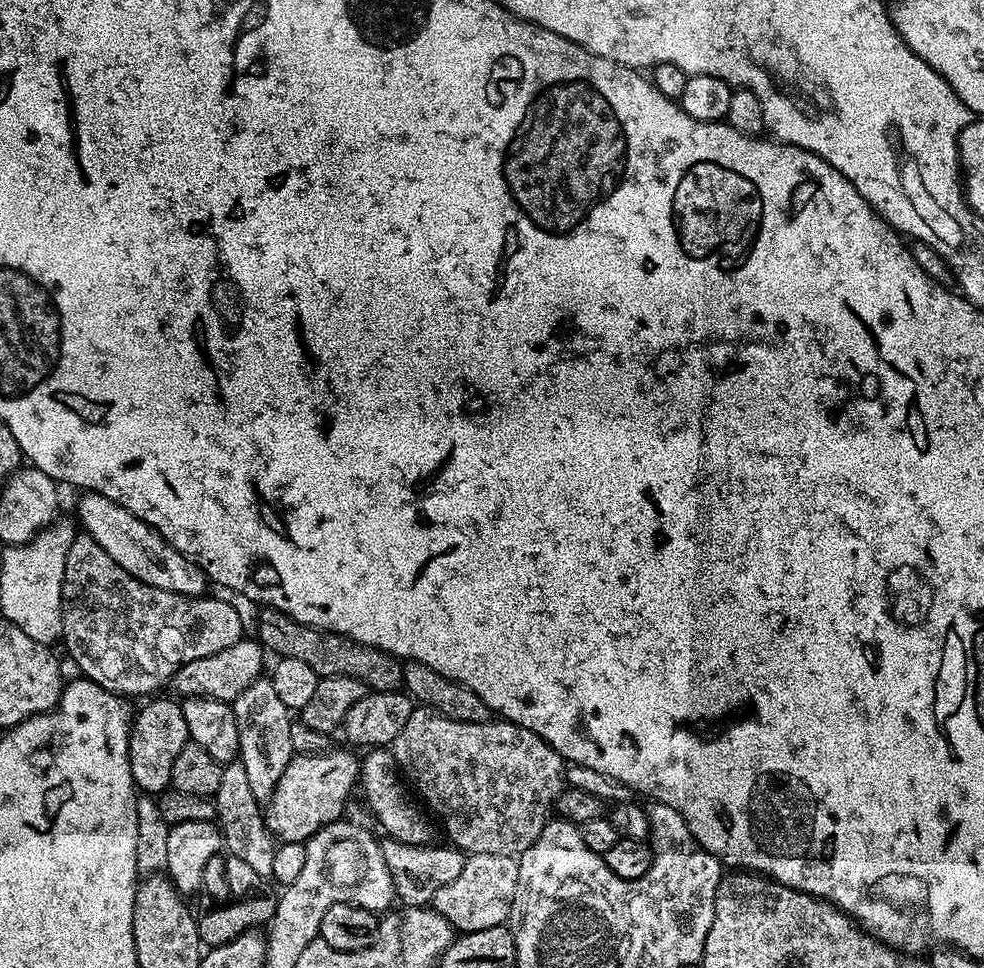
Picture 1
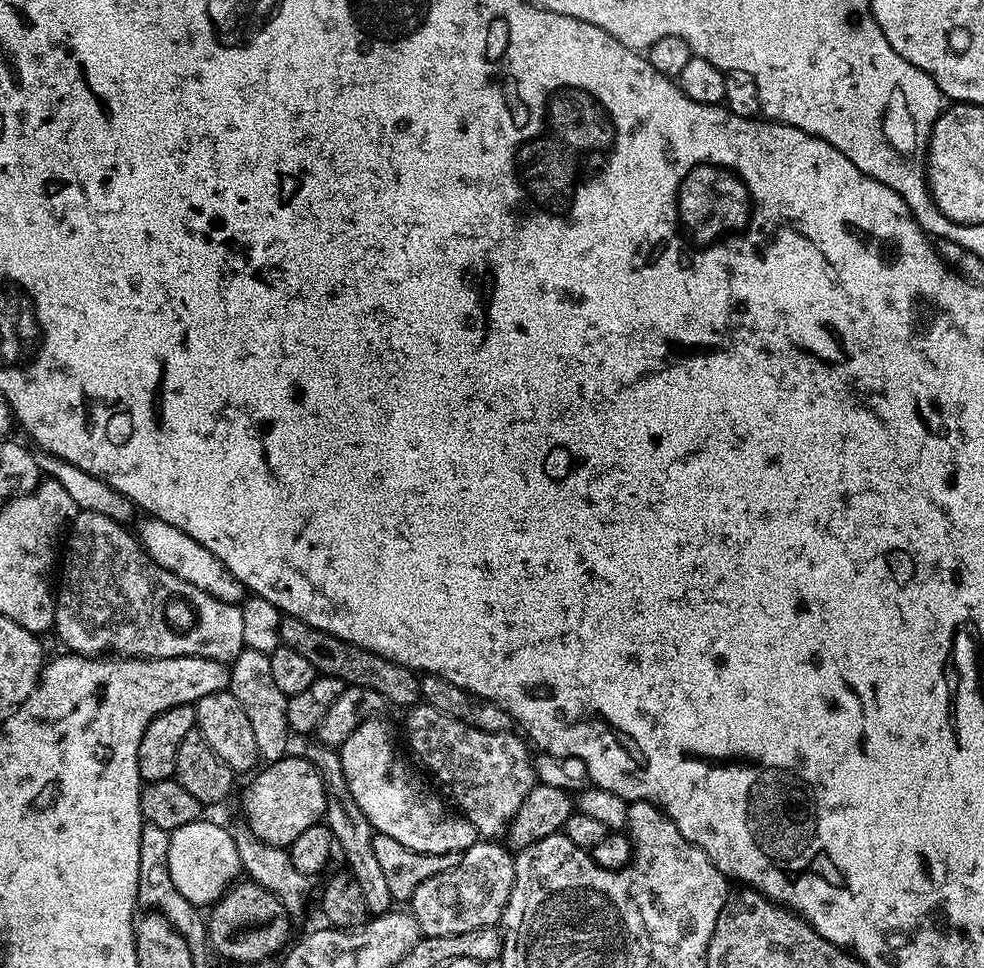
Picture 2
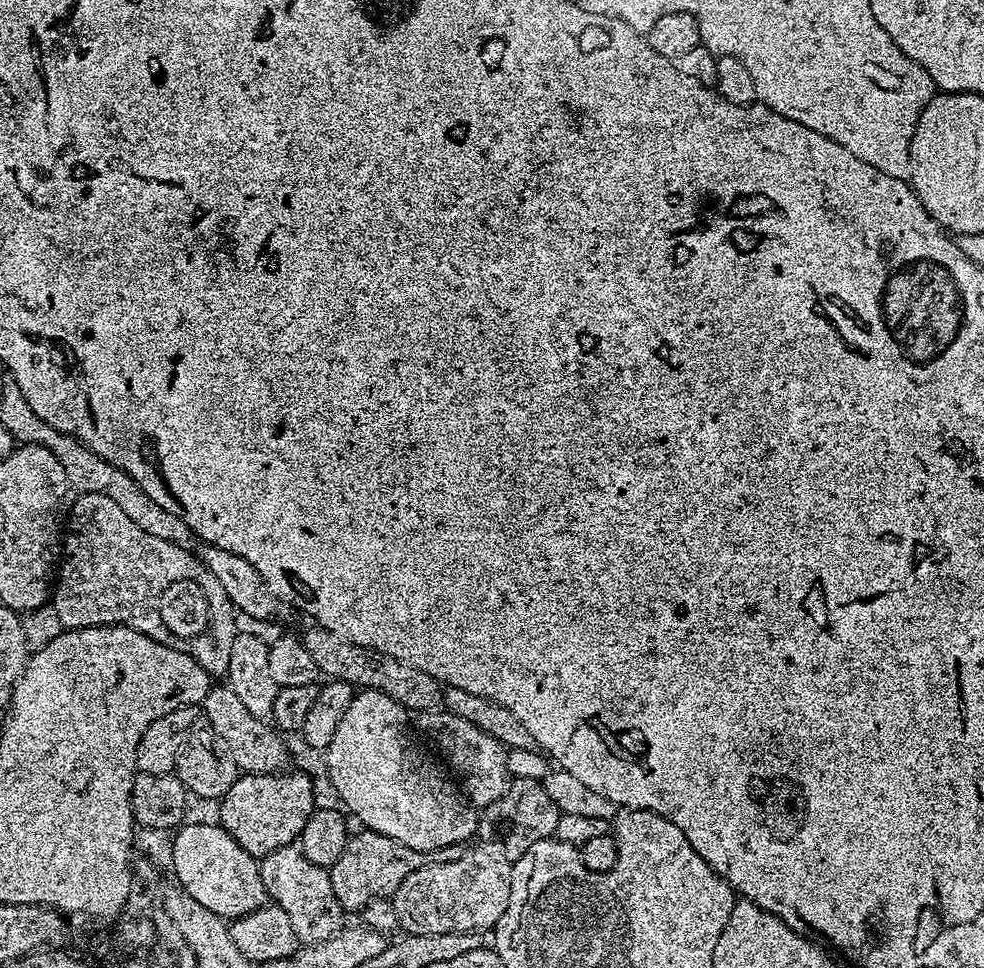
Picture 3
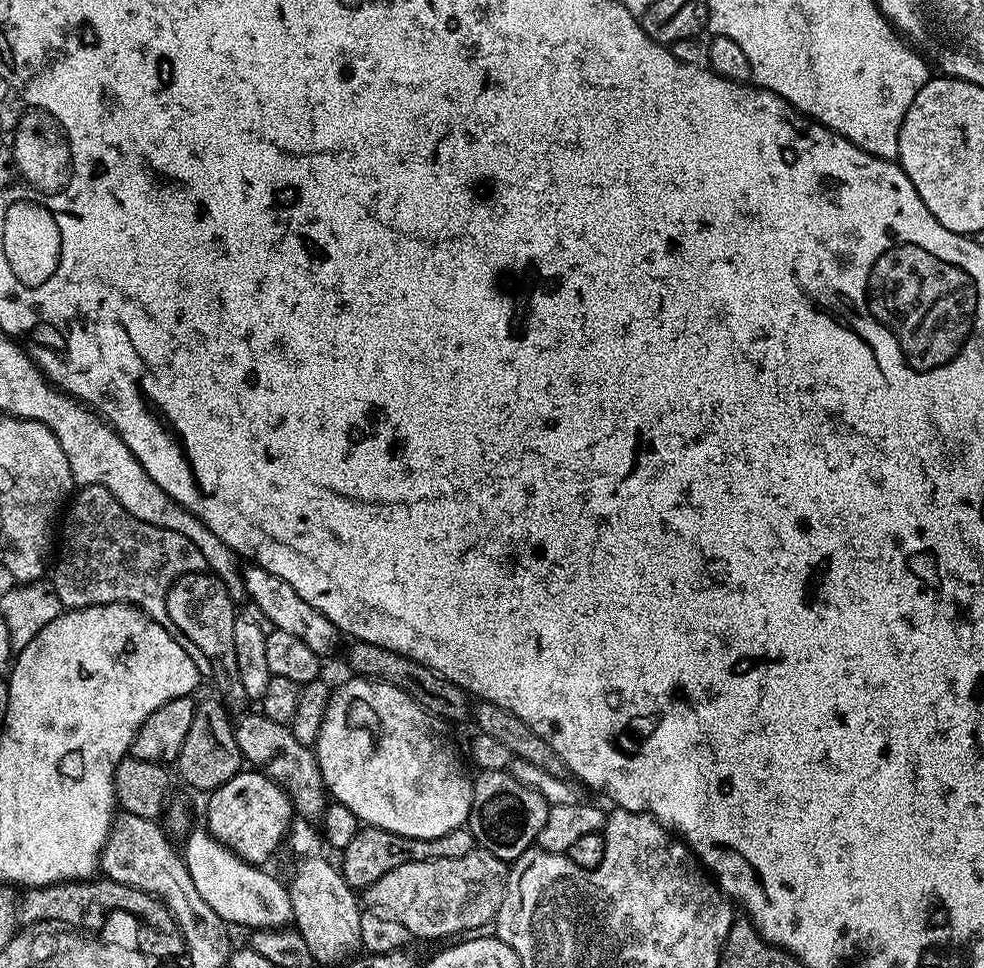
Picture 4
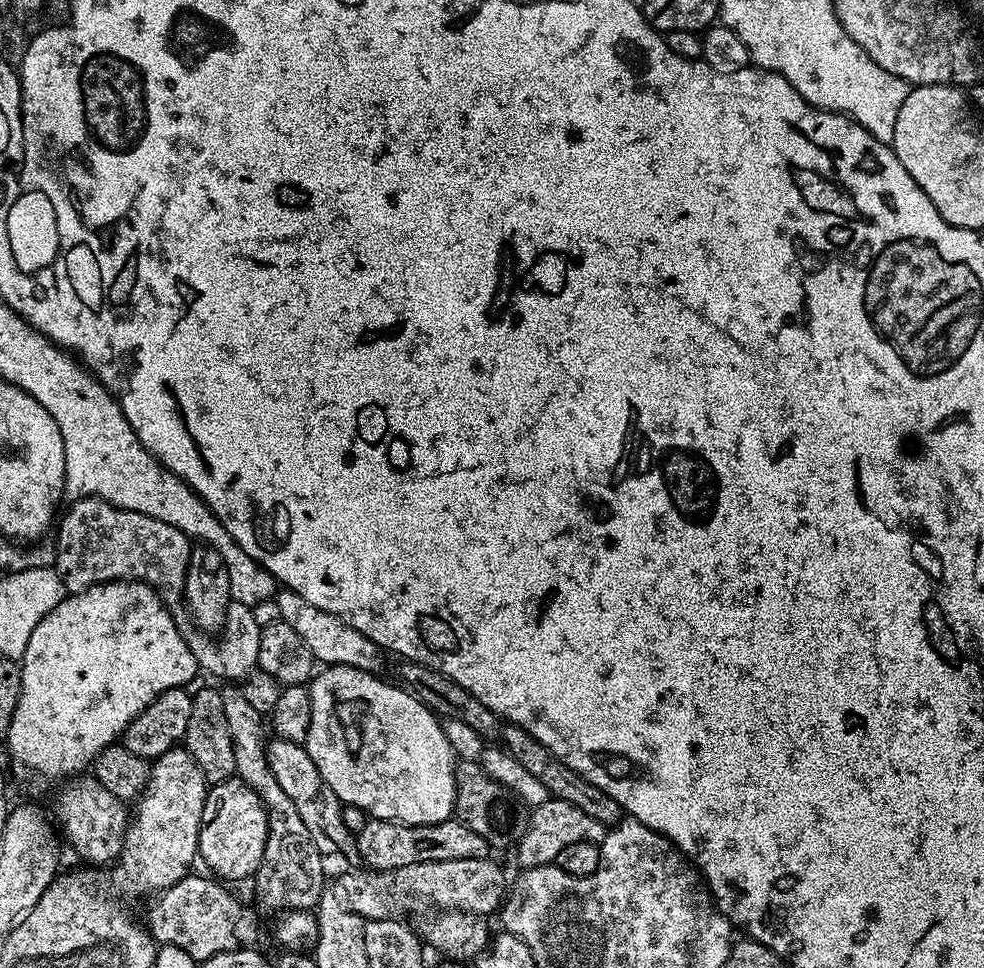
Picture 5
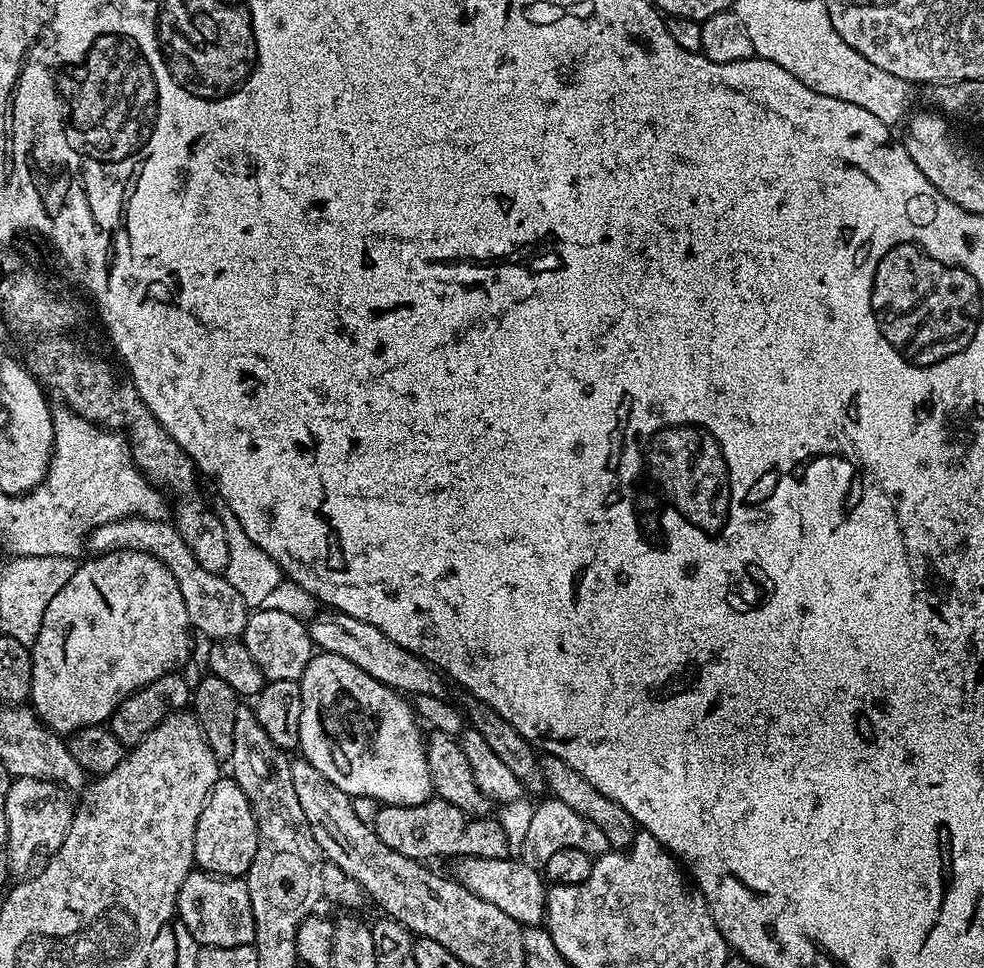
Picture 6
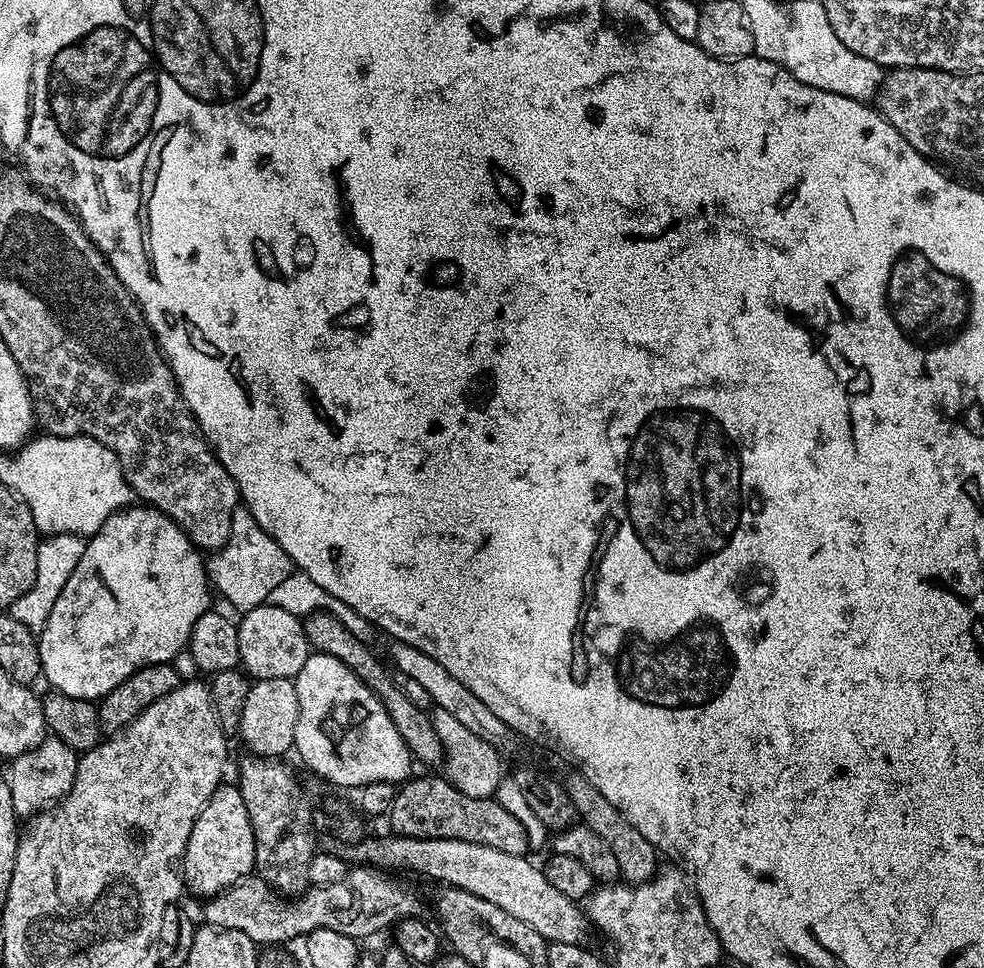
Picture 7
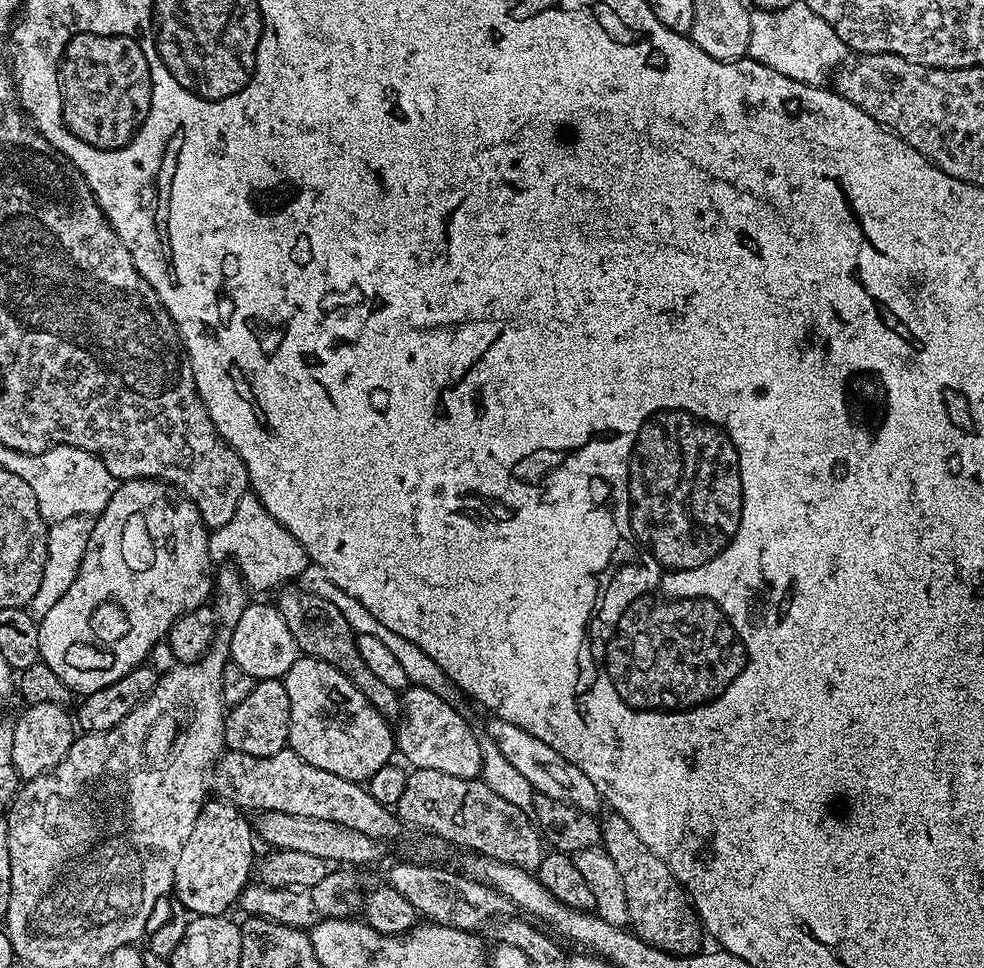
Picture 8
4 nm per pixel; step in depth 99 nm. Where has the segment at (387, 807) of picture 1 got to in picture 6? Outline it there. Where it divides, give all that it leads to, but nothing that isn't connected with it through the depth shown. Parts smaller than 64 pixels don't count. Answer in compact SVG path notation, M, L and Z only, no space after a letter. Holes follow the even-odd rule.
M329 652L313 655L298 683L302 690L299 751L303 759L311 762L314 770L318 770L318 774L334 782L334 786L348 796L374 798L384 806L418 806L433 799L430 766L426 762L424 749L426 736L423 731L420 733L421 725L413 705L401 693L370 678L370 674L366 674L366 670L358 670L354 662Z

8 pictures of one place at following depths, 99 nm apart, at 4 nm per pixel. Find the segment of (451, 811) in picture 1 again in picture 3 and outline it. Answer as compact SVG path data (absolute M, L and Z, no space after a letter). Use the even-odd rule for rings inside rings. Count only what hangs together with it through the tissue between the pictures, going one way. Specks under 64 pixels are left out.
M447 710L421 712L415 717L414 724L426 740L428 735L427 743L435 749L439 759L447 765L451 775L458 781L465 797L477 809L482 810L490 802L502 798L508 791L510 775L507 770L506 749L503 744L490 738L490 734L478 730L478 726L465 722L463 718L458 718L458 714Z

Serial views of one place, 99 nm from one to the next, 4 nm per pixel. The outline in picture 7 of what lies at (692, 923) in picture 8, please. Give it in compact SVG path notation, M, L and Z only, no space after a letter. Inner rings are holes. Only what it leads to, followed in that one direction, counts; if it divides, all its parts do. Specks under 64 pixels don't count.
M575 770L569 773L568 777L563 777L562 783L570 802L574 802L574 810L579 823L594 830L594 834L598 834L598 838L602 838L602 842L610 846L610 851L614 853L614 858L618 861L620 876L630 884L643 884L645 880L652 879L658 871L656 847L646 838L642 838L642 834L638 834L634 825L620 813L618 806L606 802L606 797L583 774Z

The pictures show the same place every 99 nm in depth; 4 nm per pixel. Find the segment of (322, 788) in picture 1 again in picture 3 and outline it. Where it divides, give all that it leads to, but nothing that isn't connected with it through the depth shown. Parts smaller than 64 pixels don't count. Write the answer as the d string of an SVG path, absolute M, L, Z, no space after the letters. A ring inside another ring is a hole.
M306 773L284 775L242 774L219 801L220 827L229 832L234 842L238 842L238 846L251 856L263 858L274 850L295 845L310 814L318 807L316 796L312 793L312 780Z

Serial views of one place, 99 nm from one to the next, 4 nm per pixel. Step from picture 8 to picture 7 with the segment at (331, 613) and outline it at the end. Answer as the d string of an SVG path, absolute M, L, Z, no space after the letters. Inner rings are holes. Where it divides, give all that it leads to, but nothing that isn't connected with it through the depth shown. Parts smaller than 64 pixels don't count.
M311 612L308 616L303 617L302 623L308 639L308 647L312 652L330 654L330 658L338 658L338 662L345 664L376 695L382 702L382 706L386 706L386 714L390 714L390 722L394 722L398 734L402 734L402 742L406 742L413 761L420 763L421 760L428 767L425 769L428 770L439 769L444 762L444 751L442 742L438 742L438 733L434 731L431 715L414 706L413 702L406 698L406 695L395 684L385 661L383 659L380 661L364 645L367 643L361 637L353 636L352 632L346 630L346 626L342 626L342 622L338 622L338 618L334 618L329 612Z

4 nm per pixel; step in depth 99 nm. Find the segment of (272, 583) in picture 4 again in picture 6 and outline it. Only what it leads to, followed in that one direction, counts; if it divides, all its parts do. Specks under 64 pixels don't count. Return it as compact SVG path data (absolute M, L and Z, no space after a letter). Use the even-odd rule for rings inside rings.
M320 610L311 617L308 632L312 636L313 645L320 652L338 654L342 658L354 662L354 666L358 666L358 670L366 670L366 674L370 674L370 678L382 682L388 688L393 688L395 692L408 696L443 697L445 695L445 679L433 665L421 659L415 652L398 646L398 642L390 642L390 638L386 638L386 634L382 634L382 630L378 630L378 626L370 626L370 622L350 618L350 614L345 612Z

